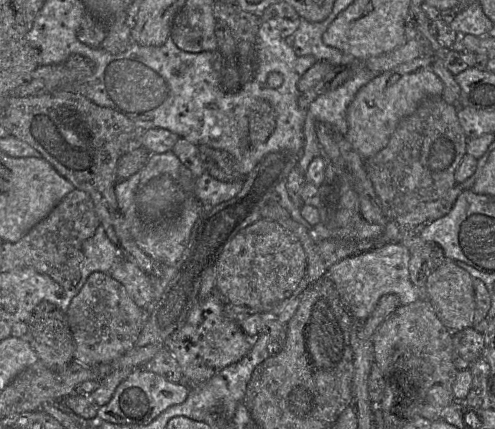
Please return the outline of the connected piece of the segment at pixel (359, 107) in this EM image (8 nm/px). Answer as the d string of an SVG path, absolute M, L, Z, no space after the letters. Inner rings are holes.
M423 56L378 74L361 87L347 108L346 139L364 158L376 155L387 146L398 123L412 114L423 100L441 96L444 86L434 73L431 57Z

